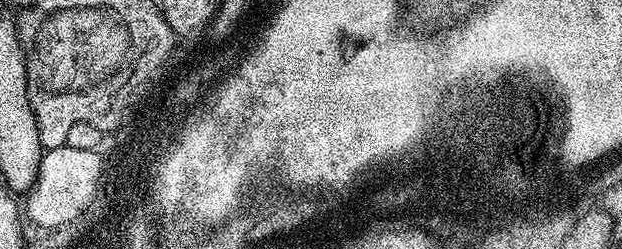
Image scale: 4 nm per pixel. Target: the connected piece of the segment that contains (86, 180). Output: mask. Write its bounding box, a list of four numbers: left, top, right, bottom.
[24,144,102,231]

